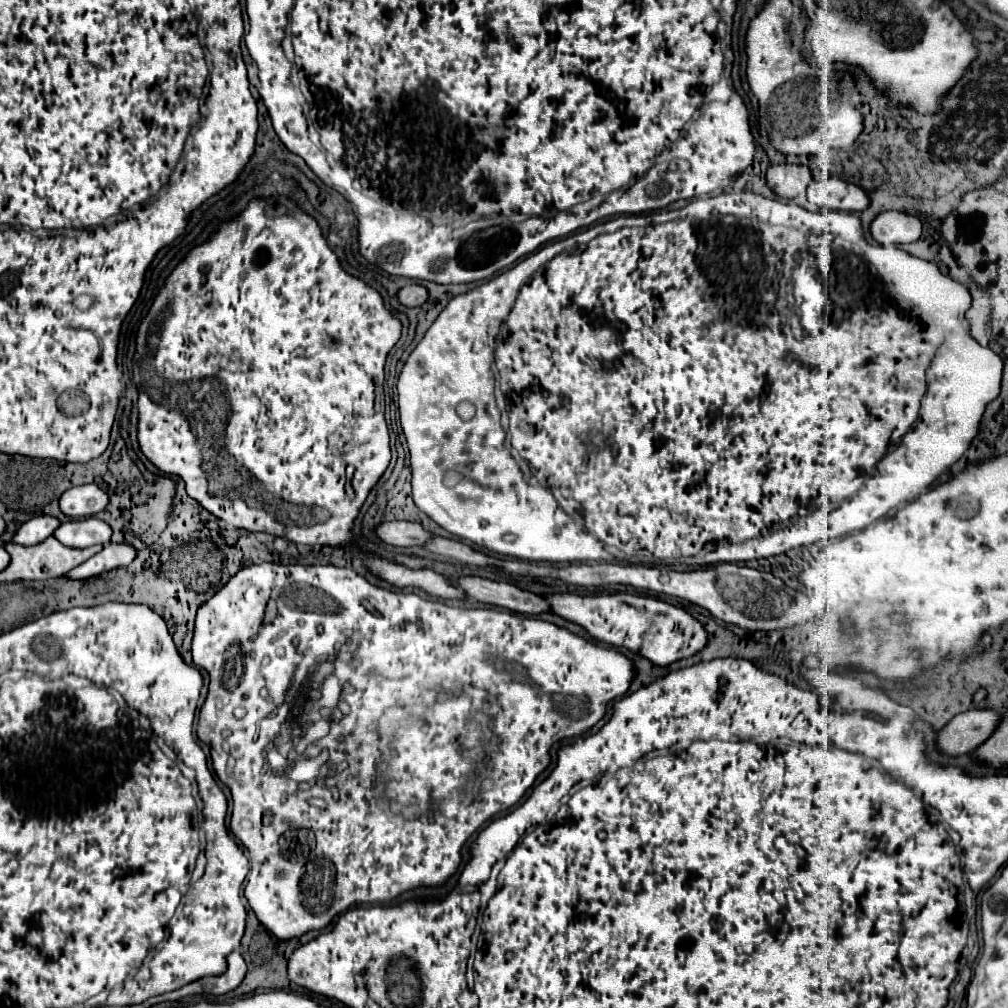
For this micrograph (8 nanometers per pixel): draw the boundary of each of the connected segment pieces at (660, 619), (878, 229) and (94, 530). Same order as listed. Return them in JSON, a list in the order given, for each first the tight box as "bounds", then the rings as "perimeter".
[{"bounds":[547,594,707,666],"perimeter":[[[555,594],[555,596],[547,596],[547,600],[551,602],[551,612],[563,616],[569,622],[583,626],[593,638],[617,648],[623,646],[631,652],[639,652],[643,658],[651,660],[657,666],[669,666],[677,660],[701,652],[707,646],[705,628],[683,608],[671,606],[667,602],[631,596],[633,602],[627,604],[621,602],[621,594],[605,594],[605,596]]]},{"bounds":[871,212,921,244],"perimeter":[[[883,212],[871,224],[879,244],[911,244],[921,236],[921,220],[907,212]]]},{"bounds":[53,518,111,548],"perimeter":[[[81,518],[61,524],[53,534],[69,548],[89,548],[111,542],[111,526],[99,518]]]}]

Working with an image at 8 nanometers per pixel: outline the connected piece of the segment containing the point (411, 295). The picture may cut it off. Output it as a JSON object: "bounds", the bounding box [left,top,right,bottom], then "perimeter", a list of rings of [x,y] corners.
{"bounds":[397,284,427,308],"perimeter":[[[411,284],[411,286],[403,286],[399,292],[397,292],[397,300],[401,306],[407,306],[407,308],[419,308],[425,300],[427,300],[427,290],[419,284]]]}

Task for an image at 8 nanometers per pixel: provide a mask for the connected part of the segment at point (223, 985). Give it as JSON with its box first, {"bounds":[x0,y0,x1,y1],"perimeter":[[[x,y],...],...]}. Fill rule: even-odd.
{"bounds":[209,952,247,994],"perimeter":[[[233,952],[227,956],[227,970],[219,976],[211,976],[209,978],[209,992],[211,994],[227,994],[231,990],[235,990],[241,980],[245,978],[247,972],[247,964],[243,960],[243,956],[239,952]]]}

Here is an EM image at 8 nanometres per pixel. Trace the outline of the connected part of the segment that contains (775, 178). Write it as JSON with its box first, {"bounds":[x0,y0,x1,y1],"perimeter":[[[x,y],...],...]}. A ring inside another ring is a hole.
{"bounds":[767,164,813,198],"perimeter":[[[779,164],[767,170],[769,188],[781,198],[795,198],[813,182],[813,172],[801,164]]]}

